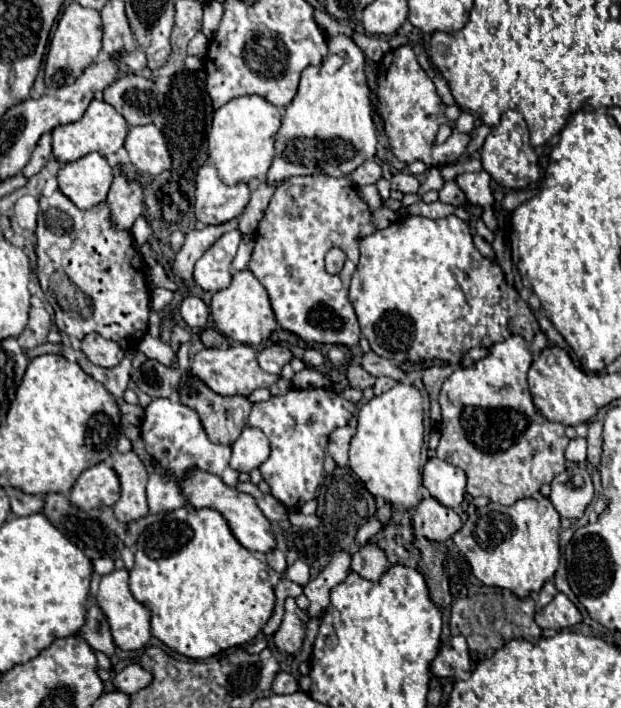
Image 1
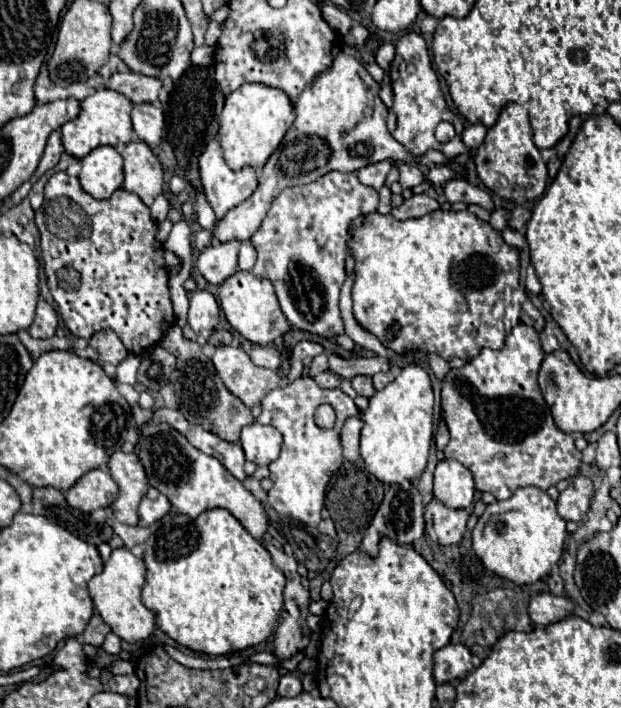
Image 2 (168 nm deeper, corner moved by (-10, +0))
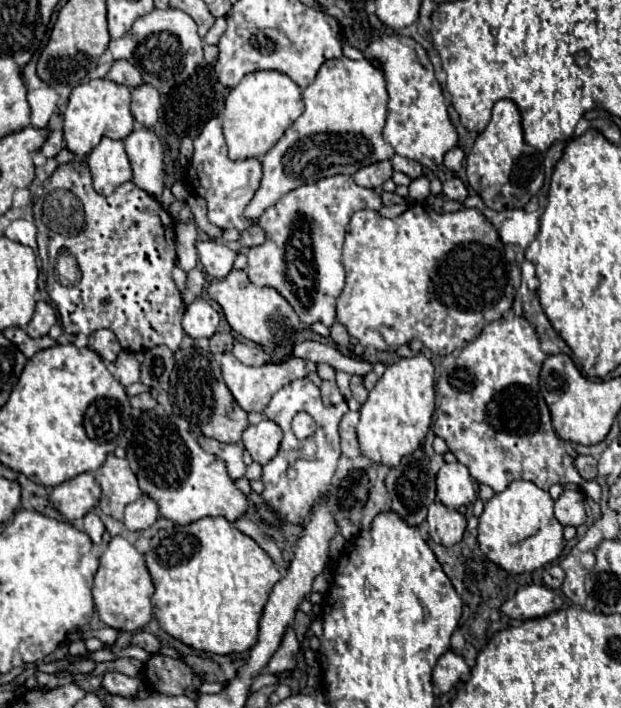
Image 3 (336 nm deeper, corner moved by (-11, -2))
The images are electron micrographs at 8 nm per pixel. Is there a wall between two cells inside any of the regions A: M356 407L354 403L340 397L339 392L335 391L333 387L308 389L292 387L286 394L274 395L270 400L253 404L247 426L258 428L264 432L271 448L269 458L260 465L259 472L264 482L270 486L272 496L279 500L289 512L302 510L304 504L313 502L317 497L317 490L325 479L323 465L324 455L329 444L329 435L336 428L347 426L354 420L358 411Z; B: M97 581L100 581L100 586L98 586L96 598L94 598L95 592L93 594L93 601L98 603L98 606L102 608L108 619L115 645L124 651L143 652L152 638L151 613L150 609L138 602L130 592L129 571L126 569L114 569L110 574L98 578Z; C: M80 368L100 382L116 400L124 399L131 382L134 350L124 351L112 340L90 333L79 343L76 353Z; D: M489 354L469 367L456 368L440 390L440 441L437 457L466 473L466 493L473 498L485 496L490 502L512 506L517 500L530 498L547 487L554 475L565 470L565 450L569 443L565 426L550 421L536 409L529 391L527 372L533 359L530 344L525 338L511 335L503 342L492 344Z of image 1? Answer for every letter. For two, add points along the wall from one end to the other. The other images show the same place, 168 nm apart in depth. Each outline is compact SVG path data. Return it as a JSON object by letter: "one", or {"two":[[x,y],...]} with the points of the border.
{"A":"one","B":"one","C":{"two":[[79,348],[93,363],[102,367],[116,365],[123,358],[125,351]]},"D":"one"}

